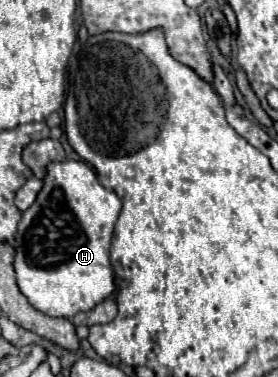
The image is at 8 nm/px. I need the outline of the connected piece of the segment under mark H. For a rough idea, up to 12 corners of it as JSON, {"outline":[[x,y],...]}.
{"outline":[[54,162],[22,212],[16,278],[56,318],[116,290],[122,200]]}

